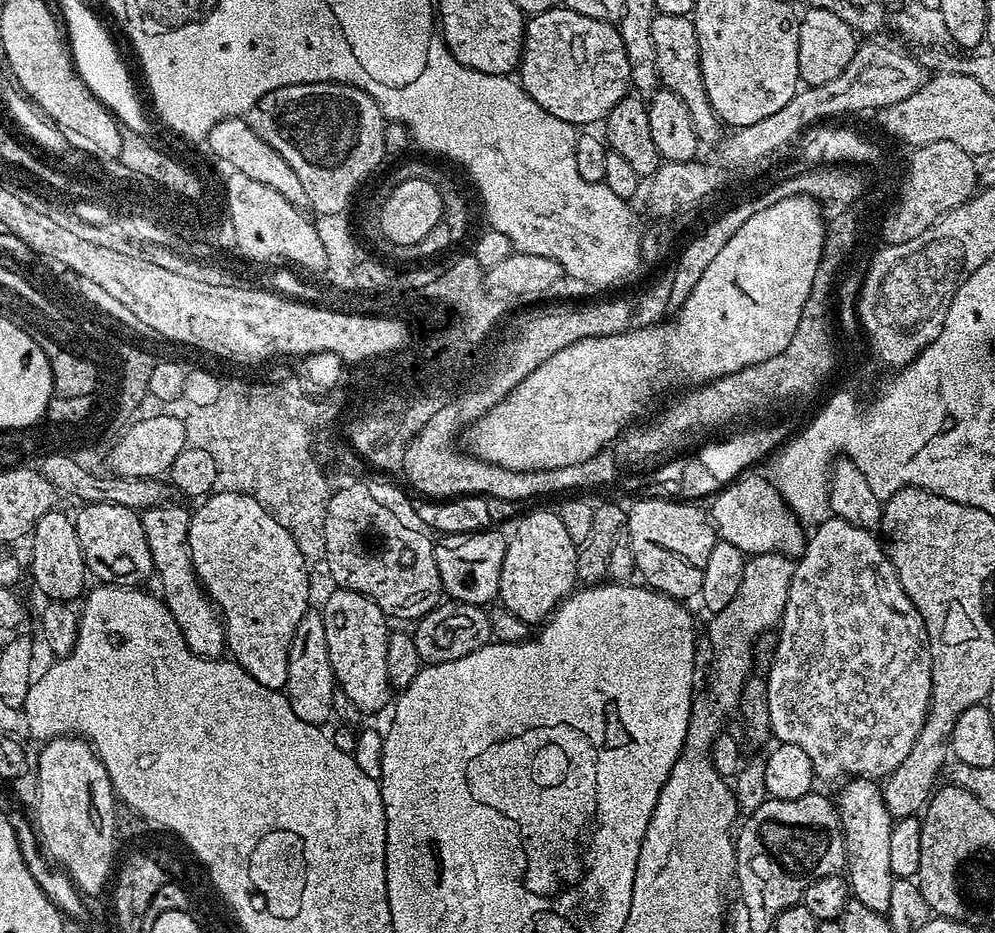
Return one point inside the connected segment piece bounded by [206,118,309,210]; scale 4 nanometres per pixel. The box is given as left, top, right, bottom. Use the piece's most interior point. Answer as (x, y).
(232, 141)

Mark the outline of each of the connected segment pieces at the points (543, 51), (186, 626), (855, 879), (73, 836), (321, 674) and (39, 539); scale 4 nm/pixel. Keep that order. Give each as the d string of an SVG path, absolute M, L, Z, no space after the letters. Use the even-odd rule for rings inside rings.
M557 6L535 13L524 25L520 85L542 110L562 118L562 122L573 126L603 122L620 99L629 95L631 69L620 29L611 20L586 18L578 10Z
M180 502L154 506L139 513L142 530L146 530L146 546L150 546L150 558L155 579L160 579L159 595L164 605L174 614L174 622L186 638L186 646L199 656L220 658L225 655L224 622L211 595L205 592L192 565L192 551L188 549L188 531L192 512L184 509Z
M852 778L834 796L834 807L840 817L840 829L844 831L844 855L846 879L851 895L870 910L887 913L890 906L890 886L893 874L890 870L890 830L894 817L886 810L881 785L872 778Z
M75 735L56 736L43 745L40 761L36 764L36 823L39 843L49 852L47 855L73 882L79 883L79 890L85 897L99 894L109 883L104 876L108 869L112 842L112 810L108 781L104 769L96 763L96 750L87 740Z
M309 607L308 612L302 614L302 622L298 622L298 630L290 646L286 695L294 714L298 714L302 722L324 726L327 720L333 719L332 699L336 691L334 670L330 666L330 650L326 646L324 614L321 609Z
M63 510L47 512L32 529L31 540L32 580L36 583L37 590L49 601L74 601L76 595L79 597L85 591L84 576L86 577L84 555L78 542L75 519L71 515L67 516Z

